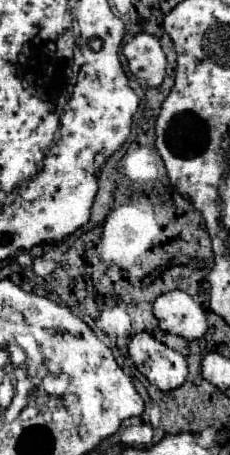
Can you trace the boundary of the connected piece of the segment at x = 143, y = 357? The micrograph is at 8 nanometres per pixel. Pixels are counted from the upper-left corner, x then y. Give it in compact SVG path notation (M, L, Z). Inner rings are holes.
M148 332L136 334L130 340L128 350L138 370L160 390L174 390L186 382L186 358L180 352L174 352L162 342L154 340Z

